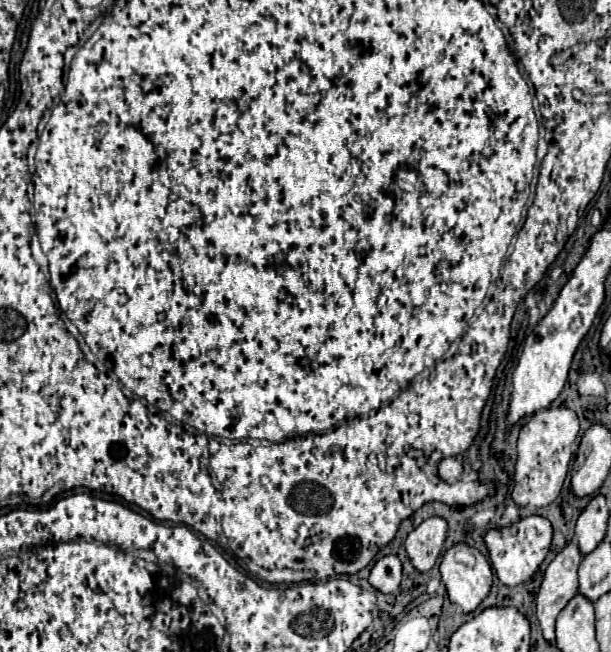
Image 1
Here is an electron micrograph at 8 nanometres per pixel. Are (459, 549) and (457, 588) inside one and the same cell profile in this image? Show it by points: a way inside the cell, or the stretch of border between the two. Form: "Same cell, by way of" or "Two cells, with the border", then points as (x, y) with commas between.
Same cell, by way of (451, 553)

